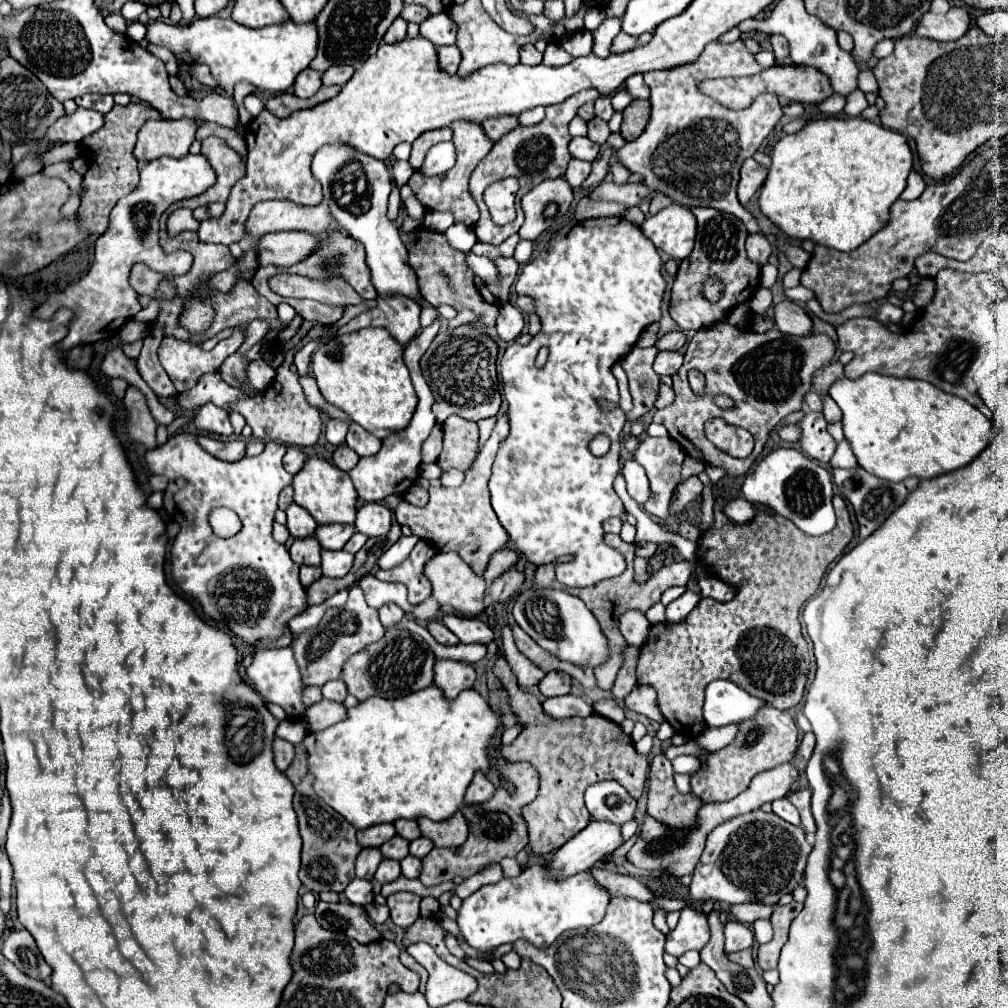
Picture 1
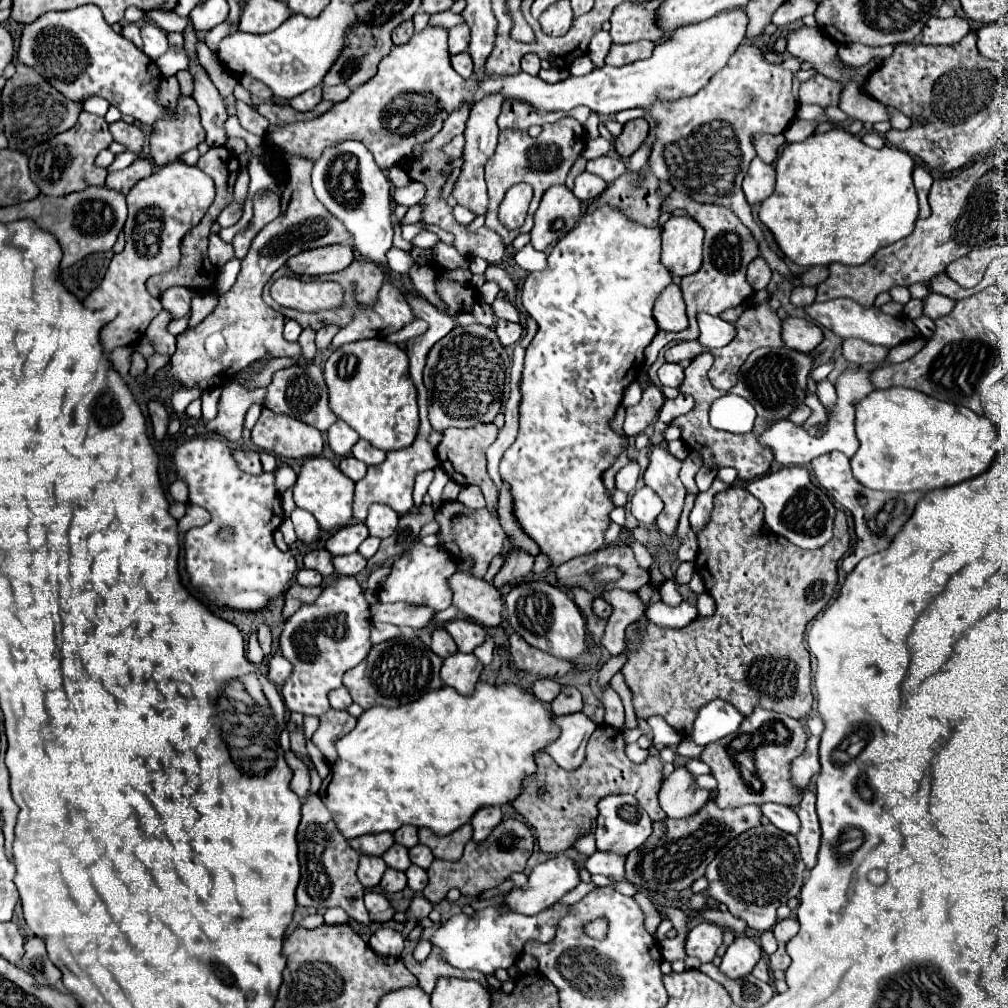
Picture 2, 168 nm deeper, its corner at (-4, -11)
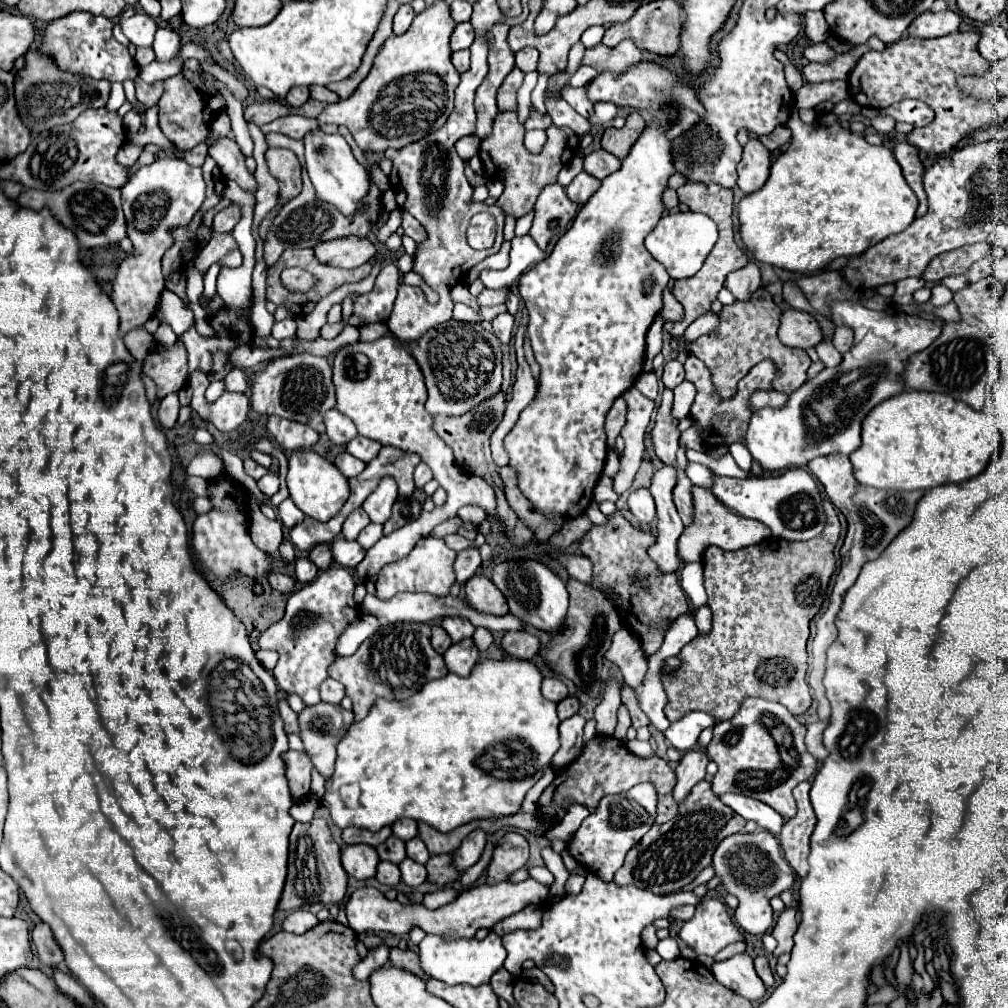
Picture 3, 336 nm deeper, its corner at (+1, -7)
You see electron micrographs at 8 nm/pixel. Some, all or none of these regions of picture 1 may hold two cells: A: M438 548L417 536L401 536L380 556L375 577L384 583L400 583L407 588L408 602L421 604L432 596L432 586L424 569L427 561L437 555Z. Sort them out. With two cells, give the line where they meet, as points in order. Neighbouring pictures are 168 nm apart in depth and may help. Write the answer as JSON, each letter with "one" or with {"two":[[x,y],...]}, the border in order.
{"A":{"two":[[420,539],[399,563],[386,569],[377,568]]}}

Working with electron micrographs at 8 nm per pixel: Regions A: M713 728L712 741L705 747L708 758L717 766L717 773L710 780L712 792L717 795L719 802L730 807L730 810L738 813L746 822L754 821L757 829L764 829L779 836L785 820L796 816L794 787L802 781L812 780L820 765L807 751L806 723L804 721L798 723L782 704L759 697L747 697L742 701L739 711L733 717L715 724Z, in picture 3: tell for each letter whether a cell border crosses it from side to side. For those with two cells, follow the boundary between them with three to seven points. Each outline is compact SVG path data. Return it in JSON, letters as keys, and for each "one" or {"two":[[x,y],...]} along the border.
{"A":{"two":[[717,796],[726,792],[745,794],[765,802],[785,819]]}}

